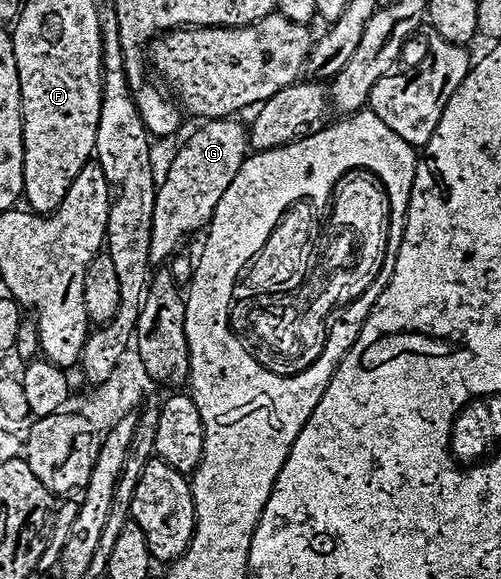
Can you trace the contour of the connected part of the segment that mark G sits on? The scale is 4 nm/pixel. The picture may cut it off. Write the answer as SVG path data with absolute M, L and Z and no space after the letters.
M232 117L209 119L184 143L184 148L172 159L164 179L159 180L154 201L154 213L150 225L150 253L148 262L160 265L184 243L187 235L195 231L203 232L212 220L226 185L234 181L238 169L250 151L250 135L240 123Z

